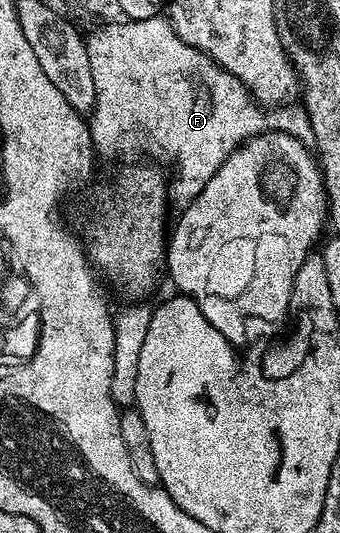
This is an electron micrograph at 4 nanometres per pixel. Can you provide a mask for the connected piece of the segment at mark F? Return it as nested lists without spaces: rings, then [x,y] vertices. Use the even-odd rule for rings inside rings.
[[[158,16],[147,20],[131,18],[126,22],[106,22],[98,26],[93,35],[85,38],[95,84],[95,102],[88,128],[89,135],[93,137],[96,157],[113,158],[121,153],[137,154],[140,150],[150,150],[153,154],[173,158],[173,178],[171,174],[167,194],[177,208],[191,205],[195,196],[207,188],[207,180],[219,172],[225,158],[256,134],[278,130],[296,138],[306,137],[307,119],[302,105],[266,108],[258,104],[249,89],[238,78],[231,76],[231,72],[184,42],[169,23],[168,17]]]

